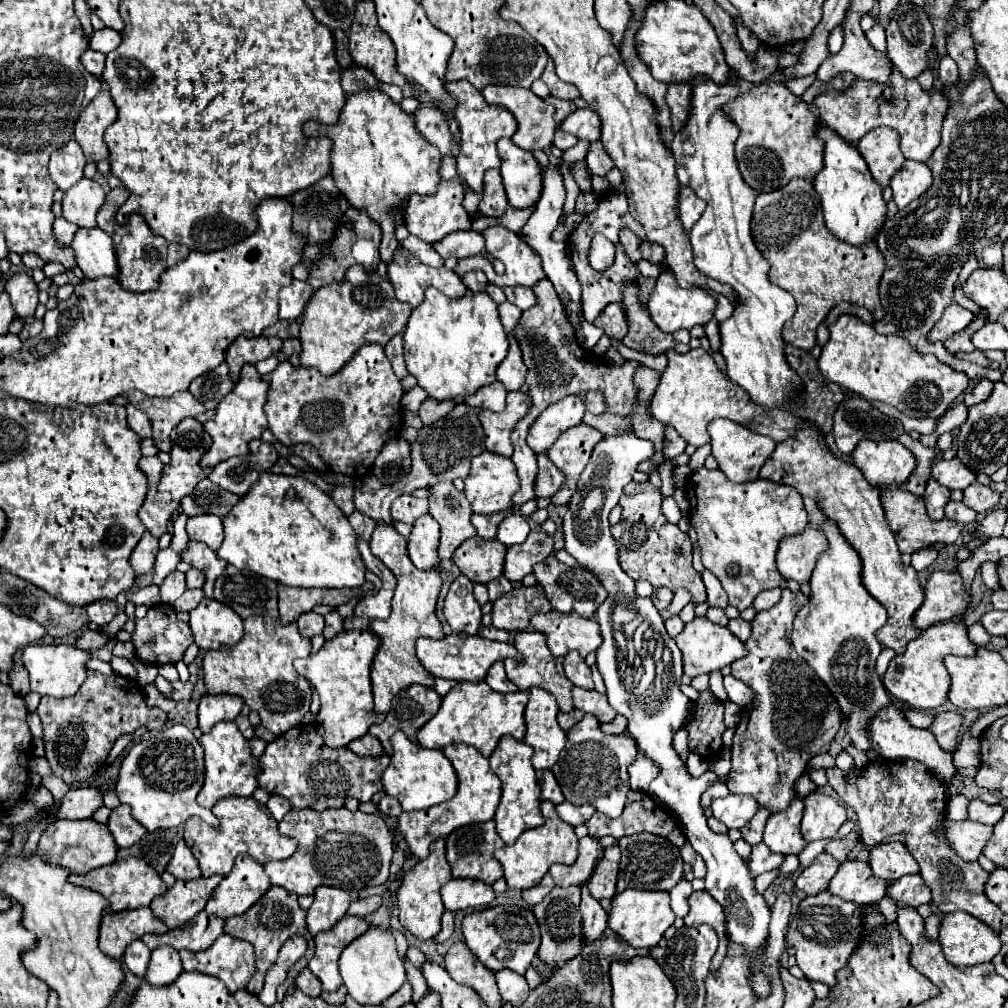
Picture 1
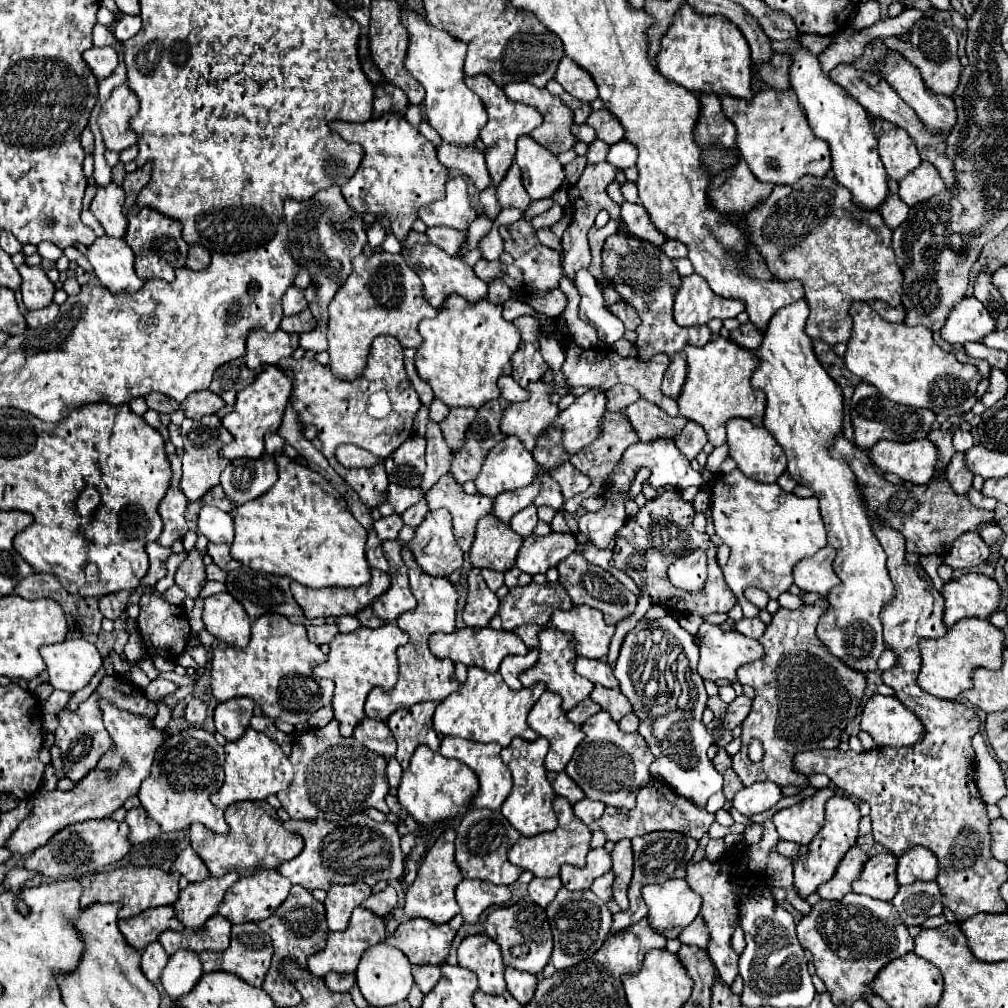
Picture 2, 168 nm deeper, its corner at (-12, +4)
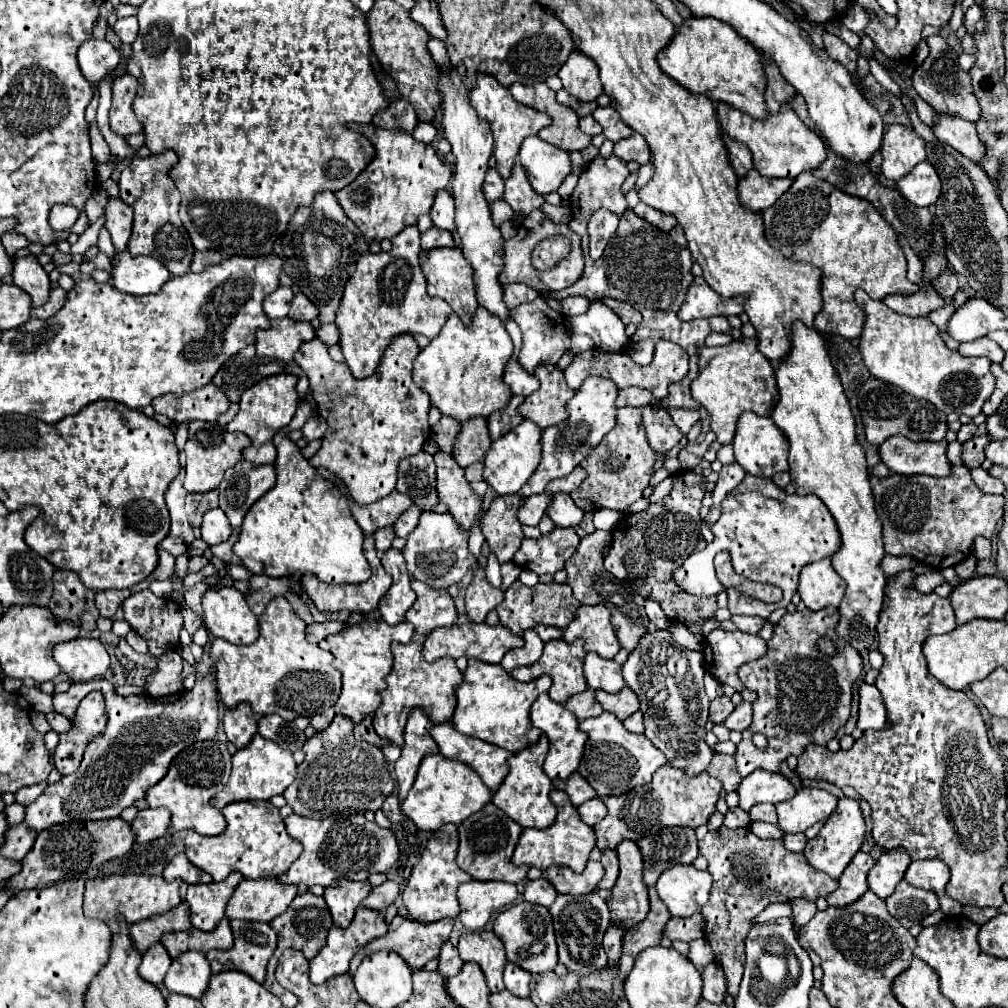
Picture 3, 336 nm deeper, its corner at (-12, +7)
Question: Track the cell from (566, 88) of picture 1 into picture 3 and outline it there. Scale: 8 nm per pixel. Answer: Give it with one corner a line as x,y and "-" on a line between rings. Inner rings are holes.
573,50
569,54
567,62
559,70
559,78
563,82
563,88
579,100
591,102
599,94
603,94
597,64
579,50

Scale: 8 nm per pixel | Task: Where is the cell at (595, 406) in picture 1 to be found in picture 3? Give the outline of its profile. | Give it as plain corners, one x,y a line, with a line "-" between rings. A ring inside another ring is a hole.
629,386
629,388
621,388
619,390
617,400
615,400
615,406
617,408
621,408
621,406
641,406
641,404
647,404
651,400
653,398
651,398
651,392
649,390

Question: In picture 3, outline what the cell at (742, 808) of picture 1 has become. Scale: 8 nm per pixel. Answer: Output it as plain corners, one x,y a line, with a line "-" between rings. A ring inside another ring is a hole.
765,770
751,772
747,778
743,778
743,782
737,788
739,806
745,812
749,812
755,804
763,802
775,804
781,800
789,800
795,796
795,792
797,790
783,774
771,774

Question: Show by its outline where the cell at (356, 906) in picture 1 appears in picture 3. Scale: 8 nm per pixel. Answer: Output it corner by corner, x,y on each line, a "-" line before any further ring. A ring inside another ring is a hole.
387,880
385,884
381,884
369,892
369,896
363,900
363,906
371,908
371,910
385,910
387,906
391,906
397,900
397,896
399,896
399,884
393,880

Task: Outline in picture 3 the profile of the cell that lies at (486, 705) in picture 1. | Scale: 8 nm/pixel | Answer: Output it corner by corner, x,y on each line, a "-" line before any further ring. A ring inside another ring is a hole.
469,660
463,676
465,680
457,688
457,706
451,716
451,724
457,732
481,738
509,752
519,752
521,748
537,742
537,738
531,736
529,708
541,692
549,690
549,676
541,676
533,682
517,682
501,668
501,664
487,664
481,660

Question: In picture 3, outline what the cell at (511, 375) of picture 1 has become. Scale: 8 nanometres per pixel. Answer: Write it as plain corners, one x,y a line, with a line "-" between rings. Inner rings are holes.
533,300
529,304
521,304
511,310
511,318
519,324
523,332
523,346
519,352
519,364
527,372
535,372
537,366
555,364
565,350
569,350
569,330
565,328
565,318
555,312
545,300

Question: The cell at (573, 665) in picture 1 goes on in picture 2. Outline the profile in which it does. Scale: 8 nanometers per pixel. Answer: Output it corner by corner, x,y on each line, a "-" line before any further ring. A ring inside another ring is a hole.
577,657
575,671
577,671
581,677
587,677
589,681
593,681
593,683
597,683
597,685
603,685
603,687
619,687
619,683
617,683
611,667
609,667
605,661
581,659
581,657

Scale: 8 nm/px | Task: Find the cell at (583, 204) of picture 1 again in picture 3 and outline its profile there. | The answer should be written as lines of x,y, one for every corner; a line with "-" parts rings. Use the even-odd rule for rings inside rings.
637,204
635,208
633,208
633,212
637,214
637,216
641,216
643,220
647,220
649,224
653,224
655,228
659,228
659,230
663,230
663,232
669,232
677,222
673,220
673,216
665,216
665,214
661,214
661,212
657,212
657,210
653,210
653,208
649,208
647,204

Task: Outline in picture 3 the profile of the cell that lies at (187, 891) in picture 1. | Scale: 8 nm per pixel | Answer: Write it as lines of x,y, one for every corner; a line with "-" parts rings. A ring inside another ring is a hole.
231,872
223,882
195,884
187,888
185,902
189,904
191,924
199,930
213,930
225,916
225,906
235,886
243,880
239,872

